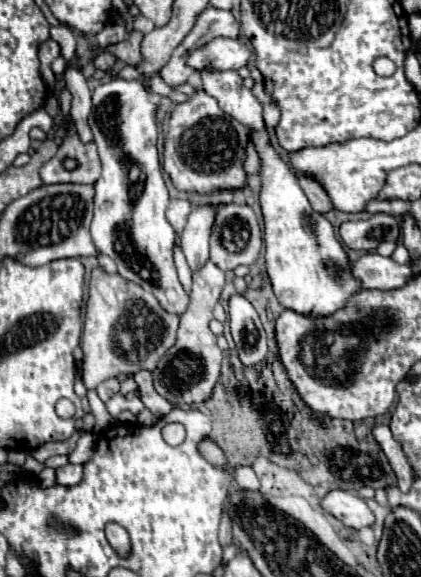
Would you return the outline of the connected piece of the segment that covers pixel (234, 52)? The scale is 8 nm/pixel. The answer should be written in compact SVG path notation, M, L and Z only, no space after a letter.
M218 37L208 45L194 49L188 57L188 65L194 67L196 71L200 71L202 67L210 67L212 71L240 69L248 63L248 59L250 59L250 49L242 41Z

